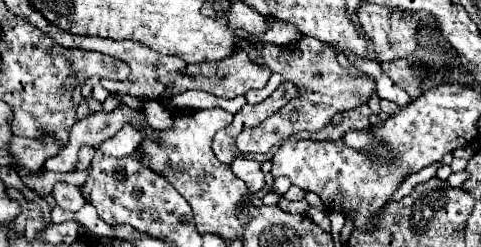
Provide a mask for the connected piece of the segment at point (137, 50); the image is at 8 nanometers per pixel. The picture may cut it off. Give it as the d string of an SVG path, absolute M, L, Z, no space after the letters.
M47 23L43 27L43 31L59 45L63 47L77 47L77 49L87 49L87 51L99 51L111 57L117 57L121 61L125 61L131 67L131 77L127 79L131 83L131 91L127 89L111 89L109 93L113 95L133 95L139 99L147 99L147 101L163 101L169 99L173 95L179 95L183 91L189 89L199 89L199 91L207 91L213 93L217 97L223 99L233 99L237 95L245 95L251 89L263 89L265 83L271 77L271 71L265 65L257 65L249 59L249 55L245 51L235 51L231 57L219 61L219 63L197 63L197 65L187 65L183 59L177 59L173 55L159 55L149 47L141 47L135 41L113 41L113 39L101 39L101 37L79 37L79 35L71 35L59 27L53 27L51 23Z

